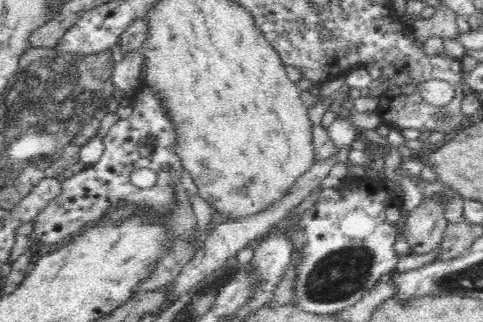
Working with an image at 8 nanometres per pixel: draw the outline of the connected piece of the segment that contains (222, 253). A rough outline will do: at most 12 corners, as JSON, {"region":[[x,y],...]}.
{"region":[[337,160],[317,162],[269,209],[218,225],[169,289],[167,305],[284,221]]}

